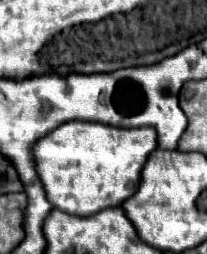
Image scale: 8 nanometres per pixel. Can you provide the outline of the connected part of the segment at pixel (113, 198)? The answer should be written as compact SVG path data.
M71 120L45 134L33 144L33 162L35 172L43 184L45 196L53 208L73 214L73 216L91 216L99 210L121 206L139 184L139 172L147 156L157 148L157 134L153 128L115 128L101 122L83 122Z

